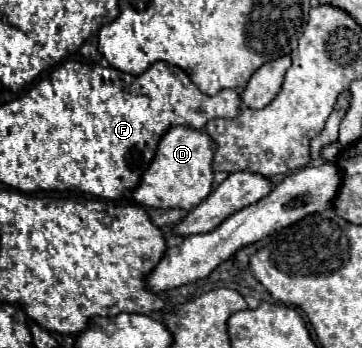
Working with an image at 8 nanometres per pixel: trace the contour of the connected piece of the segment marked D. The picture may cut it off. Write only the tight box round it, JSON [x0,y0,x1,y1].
[133,127,213,211]

